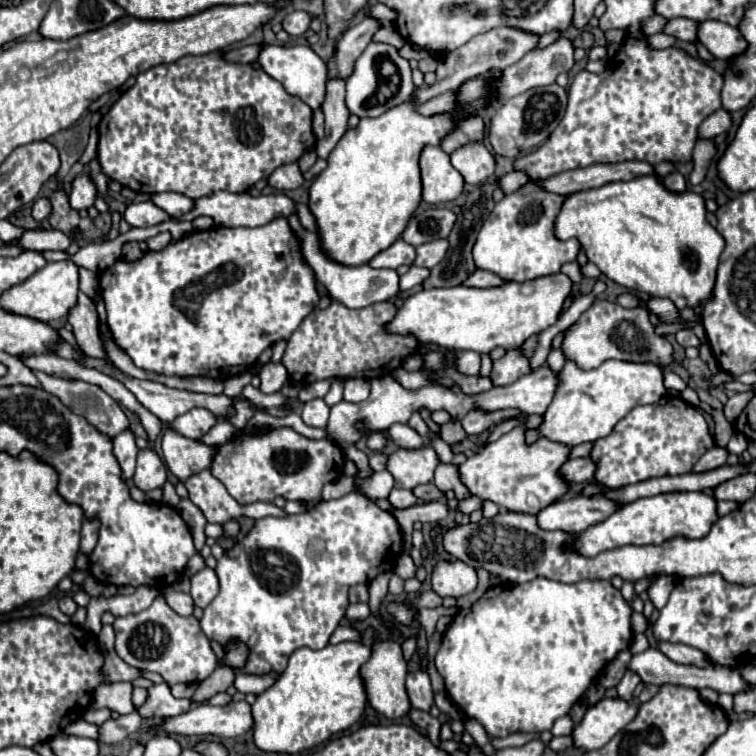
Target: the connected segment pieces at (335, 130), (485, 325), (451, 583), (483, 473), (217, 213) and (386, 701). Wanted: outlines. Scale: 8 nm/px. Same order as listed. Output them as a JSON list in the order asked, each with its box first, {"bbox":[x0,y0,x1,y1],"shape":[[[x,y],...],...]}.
[{"bbox":[316,78,350,160],"shape":[[[330,78],[326,82],[326,100],[322,102],[322,112],[326,118],[326,136],[318,142],[316,154],[326,160],[348,128],[350,112],[344,102],[344,80],[342,78]]]},{"bbox":[384,272,570,354],"shape":[[[558,272],[530,282],[506,282],[496,288],[456,286],[420,290],[406,298],[384,330],[388,334],[414,336],[418,344],[436,344],[450,350],[474,350],[478,354],[490,354],[498,346],[510,350],[558,320],[570,288],[570,278]]]},{"bbox":[432,562,478,596],"shape":[[[438,562],[432,574],[432,590],[438,596],[464,596],[474,592],[478,586],[478,576],[472,566],[464,562]]]},{"bbox":[460,428,572,514],"shape":[[[514,428],[496,442],[484,446],[460,466],[460,474],[462,482],[474,496],[496,502],[500,510],[538,514],[570,490],[570,484],[562,478],[560,468],[568,462],[572,446],[552,442],[548,438],[538,438],[536,442],[526,444],[524,434],[524,428]]]},{"bbox":[182,192,296,228],"shape":[[[218,192],[214,196],[206,196],[206,198],[198,198],[196,206],[192,212],[182,215],[183,221],[192,221],[196,216],[210,216],[218,226],[228,226],[228,228],[236,228],[236,226],[264,226],[268,222],[272,222],[274,218],[290,218],[292,214],[296,214],[296,204],[292,198],[288,198],[286,194],[275,192],[268,196],[252,196],[249,192],[240,194],[230,194],[230,192]]]},{"bbox":[360,640,410,720],"shape":[[[386,640],[386,642],[378,642],[372,646],[372,656],[370,660],[362,666],[360,670],[362,678],[364,678],[364,684],[366,684],[366,694],[368,694],[368,702],[370,706],[394,720],[394,718],[402,718],[410,712],[410,700],[408,700],[408,694],[406,694],[406,688],[404,688],[404,680],[406,680],[406,660],[402,656],[402,648],[398,642],[394,640]]]}]

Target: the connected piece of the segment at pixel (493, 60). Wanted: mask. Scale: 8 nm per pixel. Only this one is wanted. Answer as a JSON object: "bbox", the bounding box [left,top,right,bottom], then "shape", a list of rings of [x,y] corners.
{"bbox":[412,26,540,104],"shape":[[[502,26],[502,28],[494,28],[494,30],[486,32],[486,34],[478,34],[470,42],[462,44],[454,52],[446,54],[444,58],[440,58],[438,60],[438,68],[436,68],[436,82],[432,86],[418,88],[412,98],[422,104],[422,102],[426,102],[426,100],[430,100],[430,98],[434,98],[438,94],[444,94],[448,90],[456,90],[462,82],[466,82],[470,78],[476,78],[476,76],[482,76],[482,74],[486,74],[492,68],[502,68],[504,70],[506,66],[518,62],[526,52],[536,48],[538,40],[540,40],[538,34],[524,32],[524,30],[510,28],[510,26]]]}

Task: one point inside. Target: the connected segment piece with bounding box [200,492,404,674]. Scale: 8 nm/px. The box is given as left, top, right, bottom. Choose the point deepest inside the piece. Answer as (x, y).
(285, 585)

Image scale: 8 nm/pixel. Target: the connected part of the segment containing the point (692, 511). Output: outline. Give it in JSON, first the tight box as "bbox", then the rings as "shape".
{"bbox":[574,492,718,556],"shape":[[[668,492],[652,498],[640,498],[636,502],[624,504],[604,522],[590,526],[574,540],[574,550],[582,556],[598,556],[600,552],[620,548],[626,544],[646,546],[662,544],[664,540],[684,536],[684,538],[704,538],[712,524],[718,520],[716,498],[706,492]]]}

